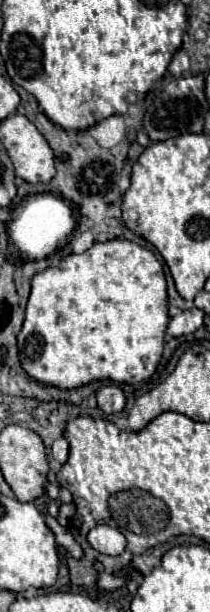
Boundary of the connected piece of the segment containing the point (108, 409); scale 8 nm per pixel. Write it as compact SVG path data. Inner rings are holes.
M106 384L106 386L102 386L102 388L98 390L96 398L98 398L98 408L100 408L104 414L122 412L124 406L126 406L124 392L122 392L116 384Z

